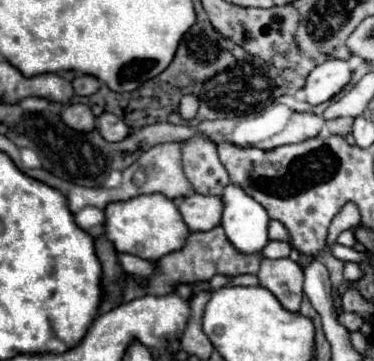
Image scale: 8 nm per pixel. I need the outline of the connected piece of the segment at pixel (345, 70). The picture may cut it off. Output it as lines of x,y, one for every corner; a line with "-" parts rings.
329,59
315,67
305,83
305,95
311,105
319,105
335,97
343,87
351,81
353,71
349,69
347,61
341,59

